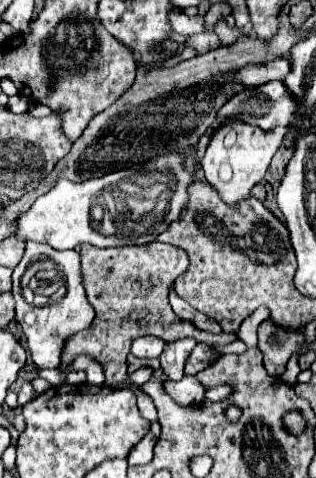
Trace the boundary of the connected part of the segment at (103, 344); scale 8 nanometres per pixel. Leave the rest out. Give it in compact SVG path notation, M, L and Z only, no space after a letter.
M151 241L145 245L127 245L127 247L105 247L105 249L85 243L81 247L81 265L83 265L83 285L87 291L87 299L95 309L95 319L89 329L79 331L65 341L61 353L61 365L57 369L59 371L69 369L73 359L79 355L93 357L103 367L105 385L107 387L125 385L137 397L141 415L147 421L155 421L157 411L151 397L145 395L145 391L141 391L137 385L129 383L125 357L131 349L133 339L143 335L155 335L171 343L183 337L195 337L199 343L217 347L217 345L233 343L237 339L237 333L201 331L173 313L169 305L169 289L175 283L175 279L183 275L189 267L189 257L183 249L159 241Z

